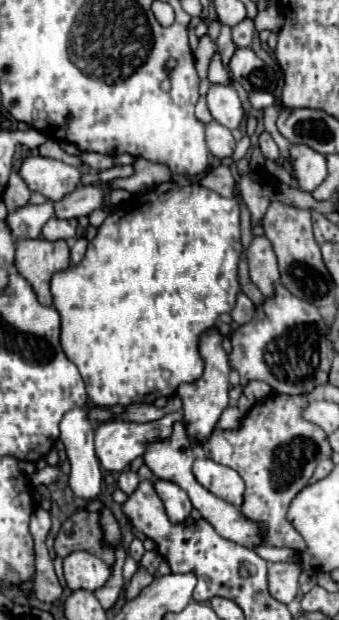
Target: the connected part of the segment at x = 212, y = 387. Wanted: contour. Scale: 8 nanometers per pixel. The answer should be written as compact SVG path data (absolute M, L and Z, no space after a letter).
M211 328L211 332L203 332L203 340L199 340L199 354L203 356L203 362L205 362L203 376L191 384L181 384L177 388L177 394L183 400L183 410L185 410L183 422L187 426L187 432L189 436L201 442L213 432L221 412L229 404L229 370L231 368L221 344L223 344L223 334L217 328Z

